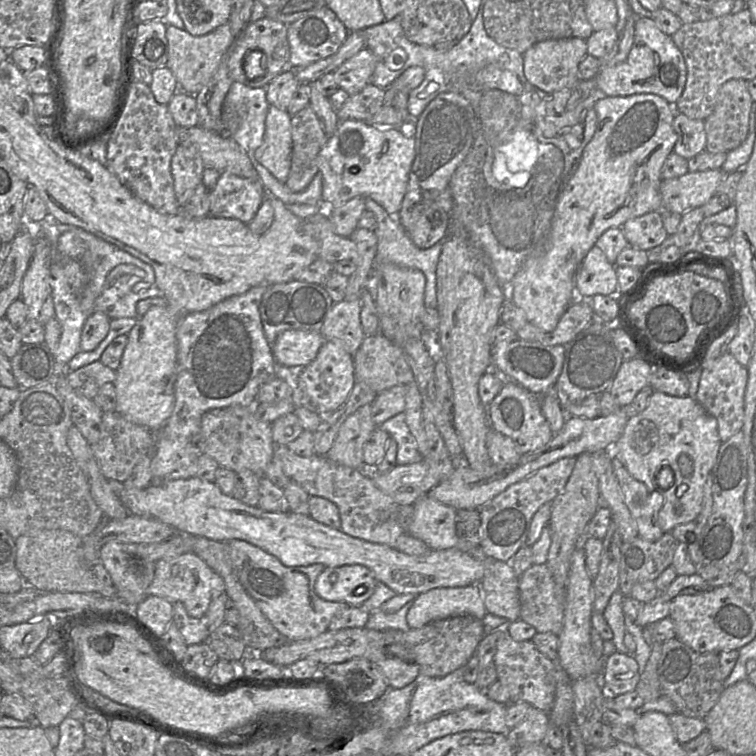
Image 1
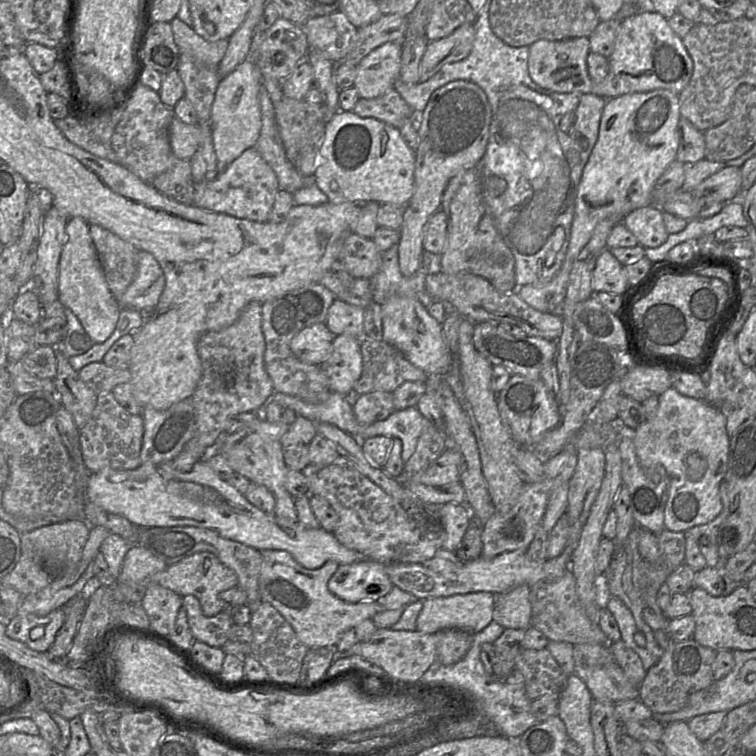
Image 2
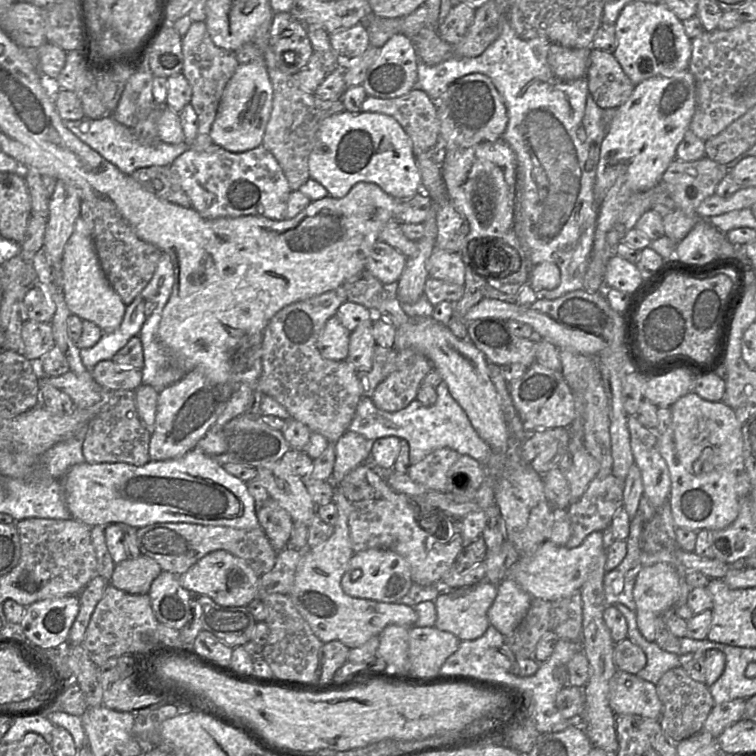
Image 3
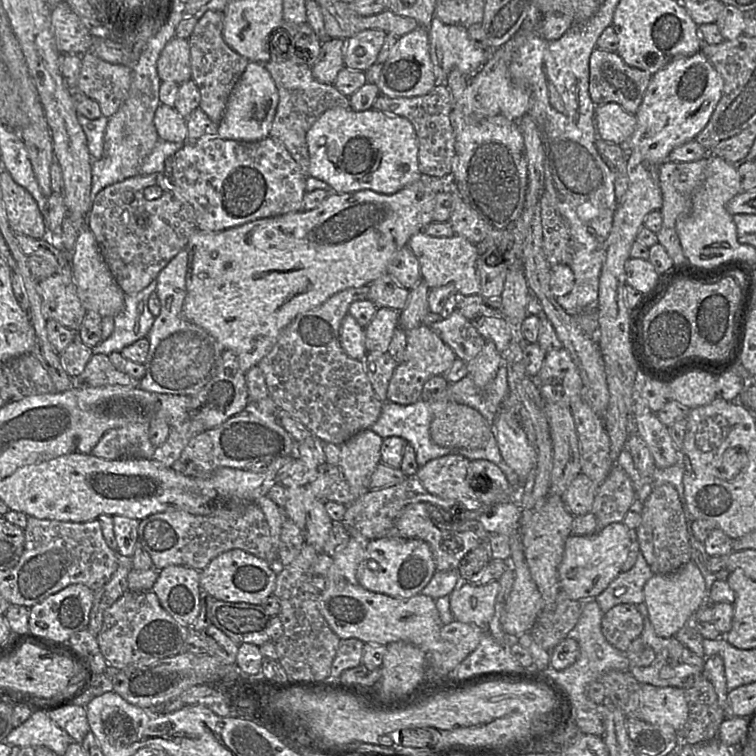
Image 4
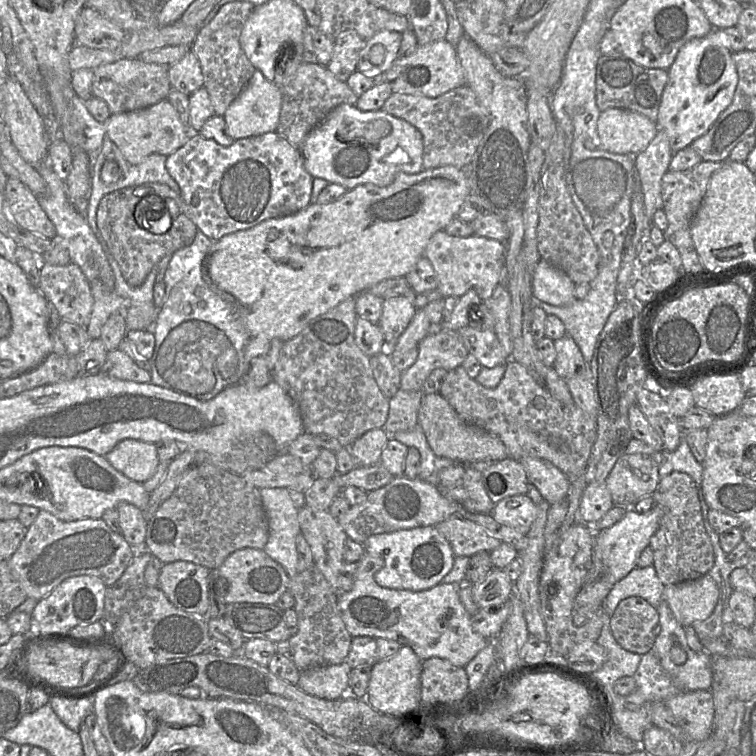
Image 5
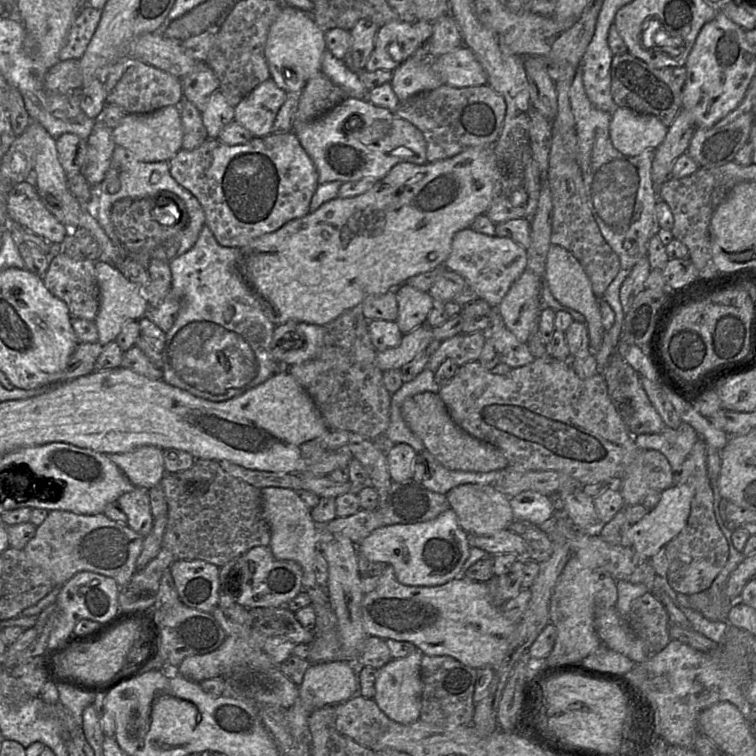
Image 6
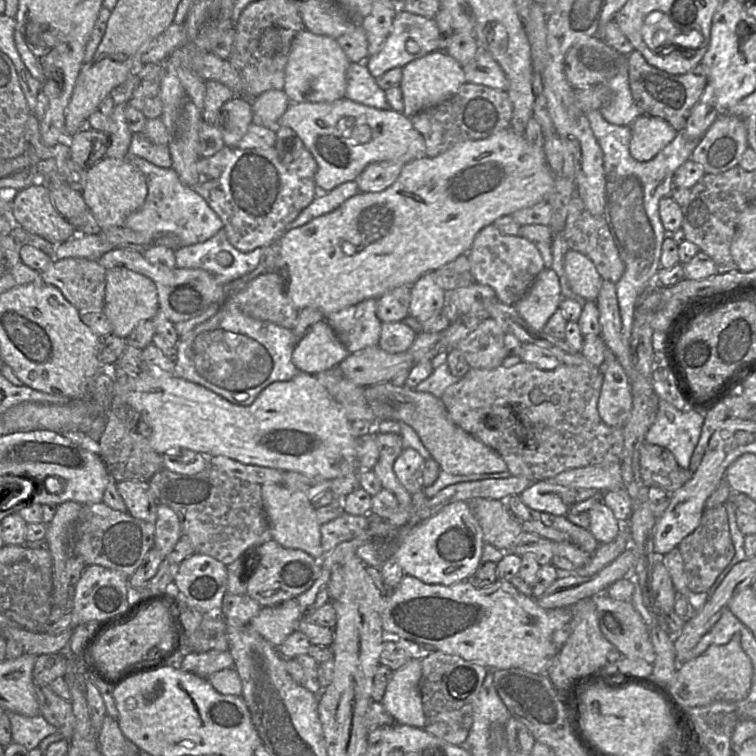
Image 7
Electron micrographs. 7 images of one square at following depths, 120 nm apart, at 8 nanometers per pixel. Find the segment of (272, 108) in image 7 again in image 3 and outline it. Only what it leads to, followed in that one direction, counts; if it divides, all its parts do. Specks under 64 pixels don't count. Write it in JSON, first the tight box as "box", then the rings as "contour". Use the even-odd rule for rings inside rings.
{"box":[211,60,273,152],"contour":[[[265,60],[240,64],[226,84],[211,128],[214,144],[230,152],[244,152],[262,144],[270,118],[273,88]]]}

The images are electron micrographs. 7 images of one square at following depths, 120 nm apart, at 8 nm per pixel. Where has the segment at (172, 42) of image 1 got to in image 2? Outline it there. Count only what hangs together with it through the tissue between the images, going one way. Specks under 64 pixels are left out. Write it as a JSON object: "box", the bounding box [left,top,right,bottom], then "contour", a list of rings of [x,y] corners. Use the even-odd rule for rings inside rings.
{"box":[170,17,229,66],"contour":[[[175,17],[170,22],[175,44],[180,55],[201,66],[217,66],[223,58],[229,38],[209,42],[200,37],[191,26]]]}

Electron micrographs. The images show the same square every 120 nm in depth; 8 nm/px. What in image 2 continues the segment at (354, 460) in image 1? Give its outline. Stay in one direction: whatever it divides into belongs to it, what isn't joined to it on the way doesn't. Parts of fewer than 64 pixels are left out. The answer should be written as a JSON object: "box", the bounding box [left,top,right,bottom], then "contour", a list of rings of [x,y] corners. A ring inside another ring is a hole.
{"box":[353,391,396,425],"contour":[[[375,391],[358,395],[353,400],[353,412],[362,425],[382,421],[396,411],[391,392]]]}

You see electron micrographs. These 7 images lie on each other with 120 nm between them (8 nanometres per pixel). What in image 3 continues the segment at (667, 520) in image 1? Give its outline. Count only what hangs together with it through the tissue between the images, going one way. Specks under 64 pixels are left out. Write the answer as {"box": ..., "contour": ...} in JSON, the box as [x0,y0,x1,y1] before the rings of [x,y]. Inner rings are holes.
{"box":[657,392,751,530],"contour":[[[694,392],[681,396],[670,406],[671,422],[657,433],[657,448],[665,460],[671,478],[668,505],[676,528],[722,530],[738,517],[740,503],[749,494],[751,482],[745,467],[742,423],[725,403],[708,401]]]}

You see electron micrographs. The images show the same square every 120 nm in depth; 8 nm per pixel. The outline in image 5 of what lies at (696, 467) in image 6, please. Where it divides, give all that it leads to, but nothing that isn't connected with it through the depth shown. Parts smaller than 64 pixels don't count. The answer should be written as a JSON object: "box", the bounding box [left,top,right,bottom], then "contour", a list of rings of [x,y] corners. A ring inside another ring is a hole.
{"box":[649,472,714,586],"contour":[[[672,472],[660,479],[651,494],[655,504],[663,509],[663,516],[649,547],[653,552],[653,567],[665,586],[699,578],[714,566],[714,547],[706,528],[709,508],[699,492],[699,485],[688,474]]]}

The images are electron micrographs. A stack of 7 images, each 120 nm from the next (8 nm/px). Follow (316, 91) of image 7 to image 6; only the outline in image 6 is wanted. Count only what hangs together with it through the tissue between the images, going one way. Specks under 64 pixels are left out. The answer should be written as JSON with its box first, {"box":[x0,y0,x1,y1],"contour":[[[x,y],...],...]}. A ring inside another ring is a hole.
{"box":[265,5,326,92],"contour":[[[283,5],[272,23],[265,45],[265,57],[270,78],[285,92],[301,92],[307,81],[321,71],[321,59],[326,48],[324,32],[302,9]]]}

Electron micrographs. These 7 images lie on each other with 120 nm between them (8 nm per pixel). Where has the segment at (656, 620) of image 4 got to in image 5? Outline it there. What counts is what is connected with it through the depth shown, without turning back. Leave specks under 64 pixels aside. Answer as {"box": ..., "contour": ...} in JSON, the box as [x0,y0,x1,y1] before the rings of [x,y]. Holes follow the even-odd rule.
{"box":[663,574,719,627],"contour":[[[709,574],[664,587],[663,599],[675,620],[683,627],[713,614],[719,598],[718,588]]]}

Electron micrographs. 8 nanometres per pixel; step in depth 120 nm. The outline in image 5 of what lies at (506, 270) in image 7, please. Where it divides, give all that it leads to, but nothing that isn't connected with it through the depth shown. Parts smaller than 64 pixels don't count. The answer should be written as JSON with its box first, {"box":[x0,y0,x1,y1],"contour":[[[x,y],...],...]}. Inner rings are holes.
{"box":[424,231,506,300],"contour":[[[445,231],[436,232],[424,250],[436,275],[436,290],[443,295],[461,297],[475,292],[482,300],[491,298],[495,288],[502,282],[506,245],[498,240],[472,235],[457,237]]]}

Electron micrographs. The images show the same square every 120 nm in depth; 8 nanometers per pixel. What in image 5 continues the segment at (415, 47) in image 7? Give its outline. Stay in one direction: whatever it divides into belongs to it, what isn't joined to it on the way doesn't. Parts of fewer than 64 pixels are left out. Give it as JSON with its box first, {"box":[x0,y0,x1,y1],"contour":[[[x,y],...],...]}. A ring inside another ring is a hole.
{"box":[357,30,401,75],"contour":[[[381,30],[367,39],[359,53],[357,71],[370,75],[390,70],[400,49],[401,38],[400,32]]]}

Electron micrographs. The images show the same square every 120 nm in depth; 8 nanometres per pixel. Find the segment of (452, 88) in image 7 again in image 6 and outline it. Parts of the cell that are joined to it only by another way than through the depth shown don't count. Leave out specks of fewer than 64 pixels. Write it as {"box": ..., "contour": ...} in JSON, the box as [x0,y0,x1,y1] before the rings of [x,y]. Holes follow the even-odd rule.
{"box":[391,58,444,101],"contour":[[[412,58],[392,71],[391,85],[399,101],[444,85],[441,76],[431,66],[431,58]]]}

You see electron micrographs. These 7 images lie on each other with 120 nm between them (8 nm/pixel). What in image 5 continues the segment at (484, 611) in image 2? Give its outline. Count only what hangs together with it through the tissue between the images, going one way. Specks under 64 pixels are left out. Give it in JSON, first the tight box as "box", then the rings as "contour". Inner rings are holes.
{"box":[472,569,514,612],"contour":[[[494,569],[485,580],[472,584],[473,601],[487,612],[499,609],[513,593],[514,583],[503,569]]]}

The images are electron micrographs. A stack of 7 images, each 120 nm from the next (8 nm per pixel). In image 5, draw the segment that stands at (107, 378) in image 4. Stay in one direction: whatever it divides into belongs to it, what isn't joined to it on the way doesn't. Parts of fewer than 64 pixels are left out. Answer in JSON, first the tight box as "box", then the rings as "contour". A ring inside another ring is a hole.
{"box":[99,349,151,382],"contour":[[[118,349],[108,351],[106,361],[99,373],[120,380],[151,382],[151,374],[139,368],[127,354]]]}

